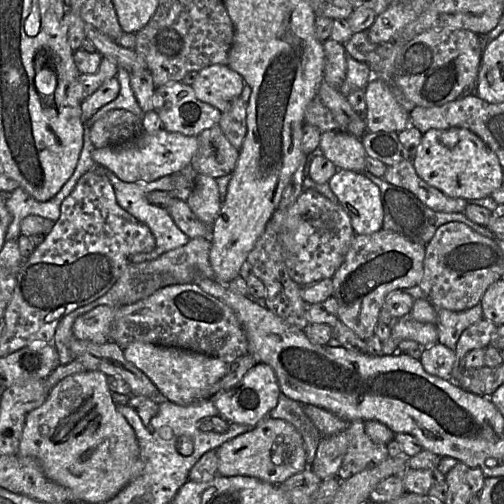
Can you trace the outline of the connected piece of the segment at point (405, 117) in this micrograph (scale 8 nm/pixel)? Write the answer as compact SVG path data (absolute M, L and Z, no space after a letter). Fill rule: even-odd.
M371 79L365 89L366 109L363 118L368 132L401 132L410 126L409 113L396 101L390 87L380 79Z

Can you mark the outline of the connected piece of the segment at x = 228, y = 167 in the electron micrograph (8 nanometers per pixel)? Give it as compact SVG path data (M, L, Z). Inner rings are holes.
M220 125L202 131L198 139L198 150L191 163L197 174L214 179L232 174L239 151L228 141Z

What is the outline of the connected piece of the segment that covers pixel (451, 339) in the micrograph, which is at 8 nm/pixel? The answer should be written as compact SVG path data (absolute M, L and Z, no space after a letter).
M480 304L465 310L451 311L435 308L437 311L438 343L455 350L462 332L483 318Z

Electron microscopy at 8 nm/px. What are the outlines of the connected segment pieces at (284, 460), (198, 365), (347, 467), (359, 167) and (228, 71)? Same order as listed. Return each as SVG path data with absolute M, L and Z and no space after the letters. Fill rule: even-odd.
M272 417L223 443L217 454L218 475L251 476L273 485L279 485L307 468L306 448L300 432L291 423Z
M132 342L123 348L125 358L141 370L156 385L166 400L190 405L213 399L219 393L219 381L226 375L228 365L219 358L177 347L146 342Z
M356 419L348 422L348 448L337 475L340 480L372 468L389 457L387 445L373 442L368 437L365 421Z
M343 131L321 133L319 151L338 169L364 173L366 152L361 139Z
M215 64L198 71L197 78L192 85L196 97L217 108L221 113L229 111L233 103L240 98L244 89L243 77L227 65Z

